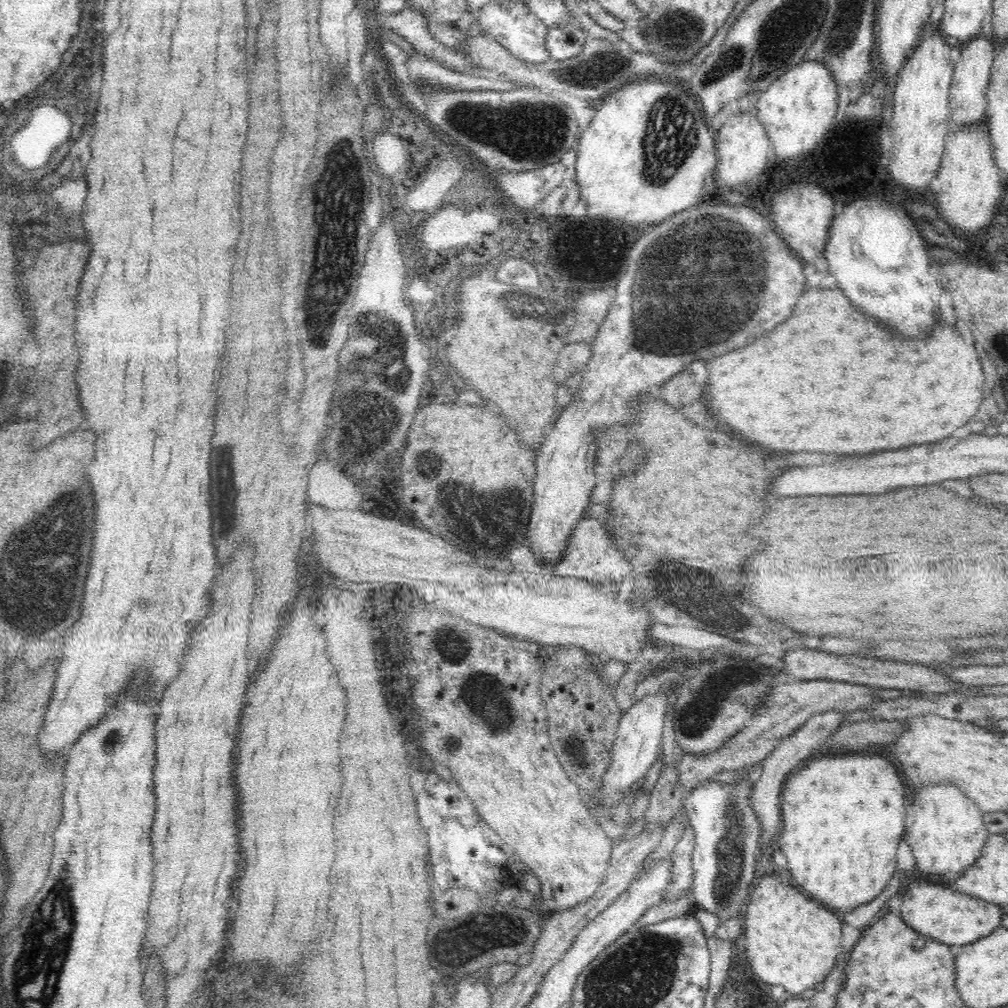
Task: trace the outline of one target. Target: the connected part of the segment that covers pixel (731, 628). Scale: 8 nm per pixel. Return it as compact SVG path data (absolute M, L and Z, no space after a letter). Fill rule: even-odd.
M650 394L640 402L630 428L638 444L650 454L646 454L646 462L636 472L616 476L608 499L610 510L600 521L614 546L631 562L633 575L640 576L633 584L634 598L640 592L646 596L645 607L650 610L654 623L703 628L728 636L732 641L751 646L758 644L753 648L759 649L768 644L780 650L802 646L802 636L788 630L784 624L766 620L760 608L740 602L748 600L744 596L750 596L750 592L744 590L740 564L762 550L762 544L750 538L746 530L762 518L768 486L771 486L770 480L773 482L772 472L762 460L765 452L760 454L756 446L744 446L730 438L728 444L724 444L724 434L696 426L692 420L686 420L678 408ZM670 550L672 564L656 564L670 562ZM716 556L718 572L708 572L706 568ZM680 566L700 570L686 572L680 570ZM662 608L684 608L682 612L688 614L688 620L676 614L676 610L664 618L656 616Z

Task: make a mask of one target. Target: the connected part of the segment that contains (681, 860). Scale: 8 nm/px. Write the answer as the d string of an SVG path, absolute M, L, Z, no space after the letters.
M691 824L686 826L682 838L676 843L669 854L669 871L671 881L663 894L663 900L676 900L691 890L693 883L693 868L691 856L695 847L695 834Z

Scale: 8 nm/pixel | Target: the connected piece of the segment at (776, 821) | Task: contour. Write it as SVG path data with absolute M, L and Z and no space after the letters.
M834 711L824 712L808 719L794 734L787 736L782 742L759 764L759 778L751 788L749 801L752 802L752 810L758 819L764 836L769 834L770 838L760 838L760 846L773 843L774 838L780 832L782 826L782 813L780 808L780 797L782 788L790 776L805 762L812 758L812 754L820 746L826 737L829 737L842 724L848 724L844 719L846 713Z

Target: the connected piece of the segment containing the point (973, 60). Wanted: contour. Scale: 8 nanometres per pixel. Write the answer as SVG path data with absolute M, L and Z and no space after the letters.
M976 38L962 45L961 56L957 60L957 67L953 70L953 79L950 90L949 107L950 120L958 126L970 126L980 120L985 120L987 109L987 90L990 84L991 68L998 54L999 46L994 46L988 38Z

